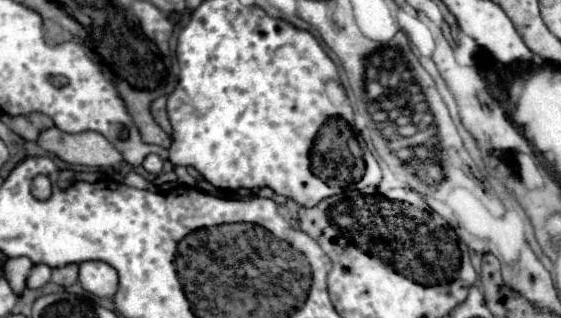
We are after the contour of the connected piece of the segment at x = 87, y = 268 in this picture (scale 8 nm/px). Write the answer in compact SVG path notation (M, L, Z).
M85 261L79 265L79 283L97 297L113 297L117 293L117 271L105 261Z

